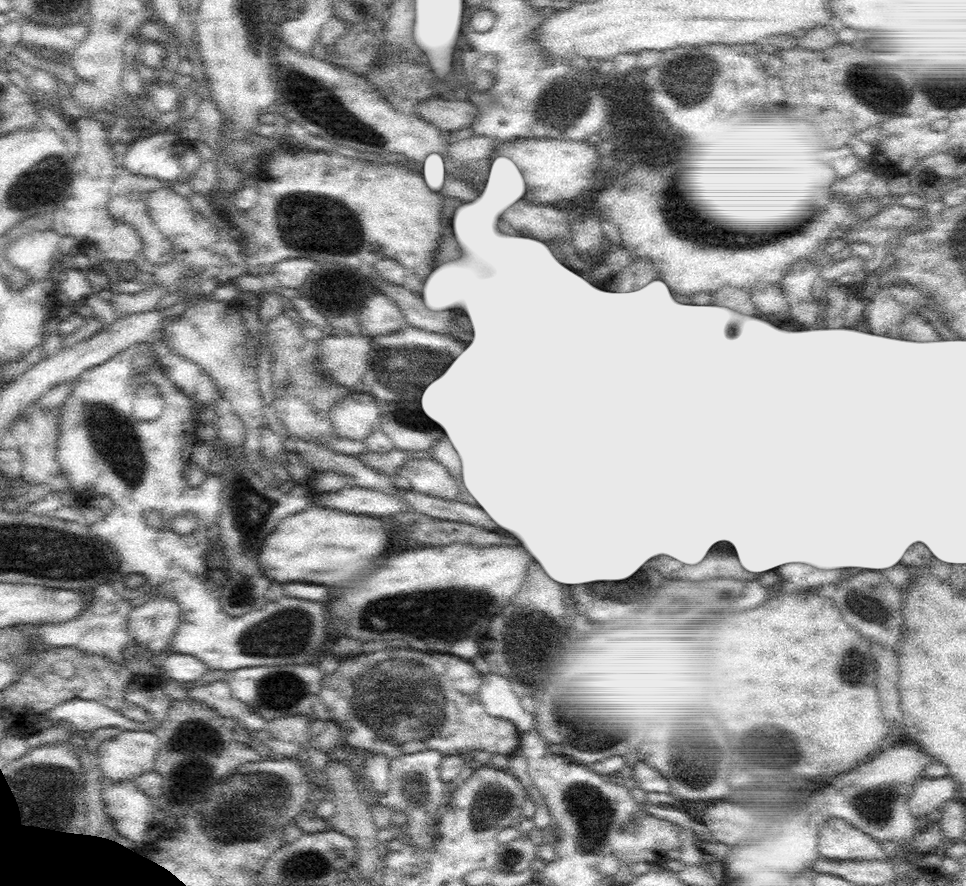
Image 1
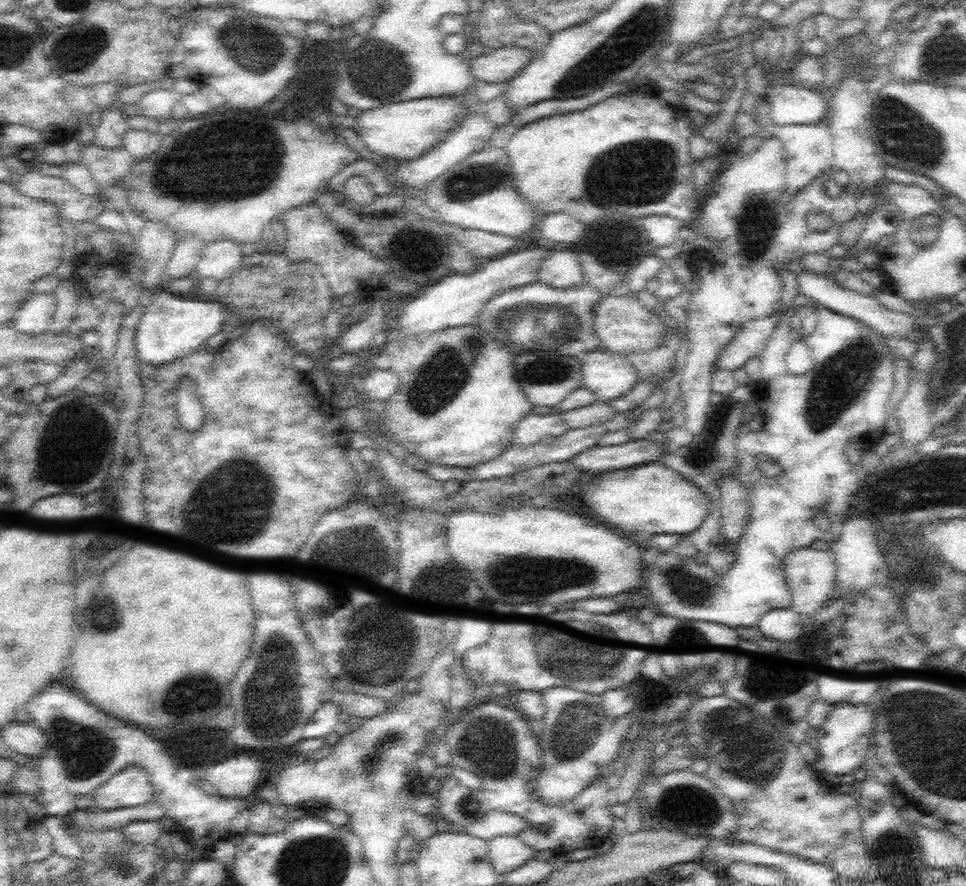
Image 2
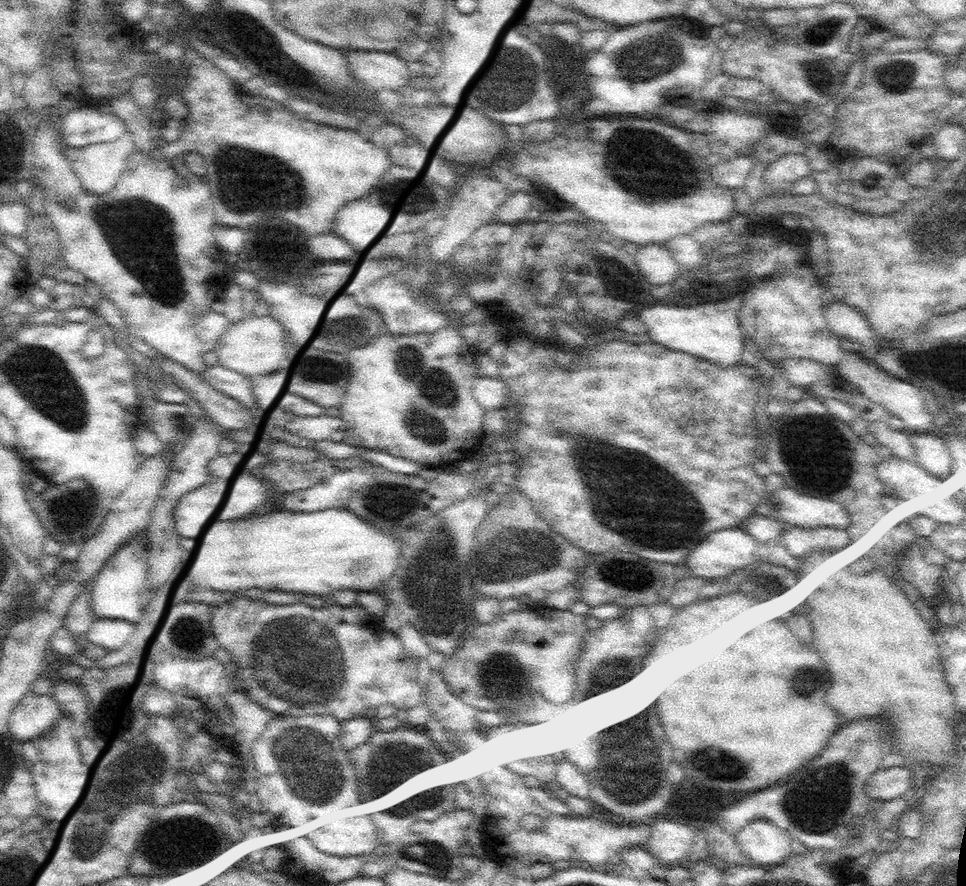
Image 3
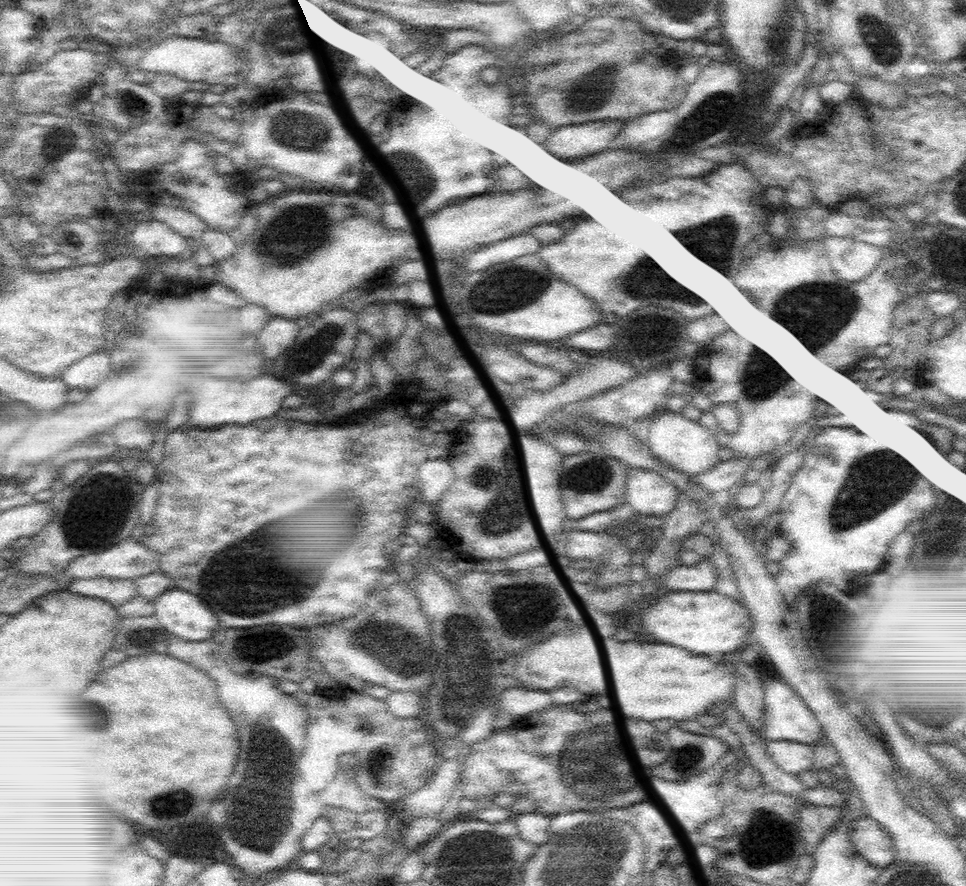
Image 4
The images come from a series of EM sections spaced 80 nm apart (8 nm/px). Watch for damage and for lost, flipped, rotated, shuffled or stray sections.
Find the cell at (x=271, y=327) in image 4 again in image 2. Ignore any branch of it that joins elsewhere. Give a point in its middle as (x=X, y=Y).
(x=222, y=260)

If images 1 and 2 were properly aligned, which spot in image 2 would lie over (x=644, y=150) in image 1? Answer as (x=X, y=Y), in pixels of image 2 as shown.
(x=301, y=116)

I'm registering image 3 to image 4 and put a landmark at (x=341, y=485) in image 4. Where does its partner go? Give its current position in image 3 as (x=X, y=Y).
(x=569, y=407)

